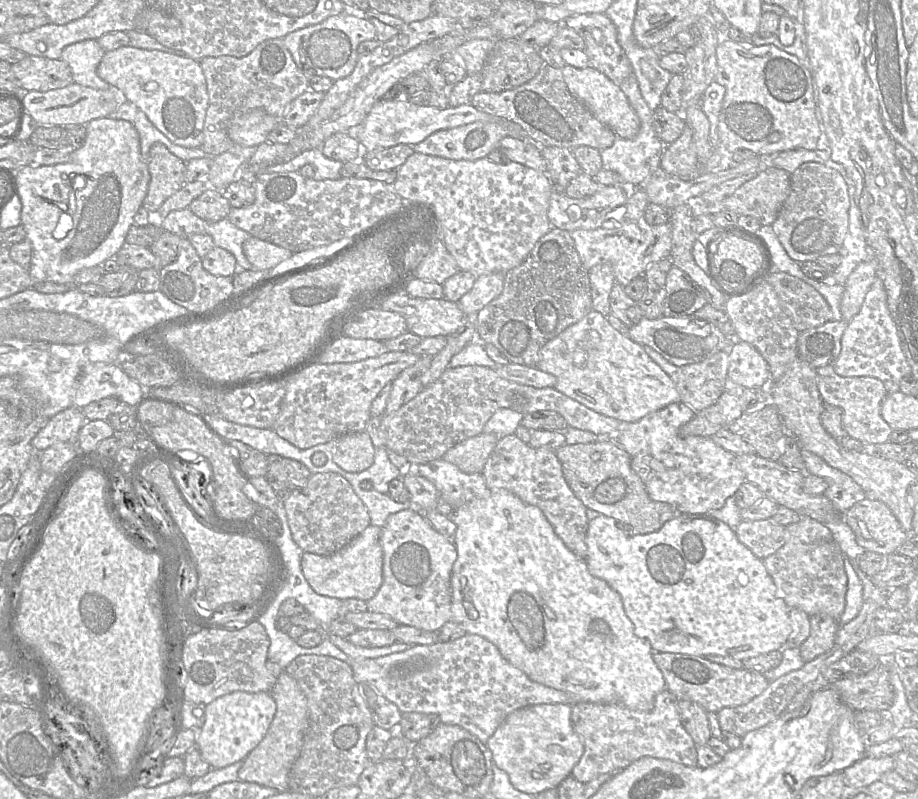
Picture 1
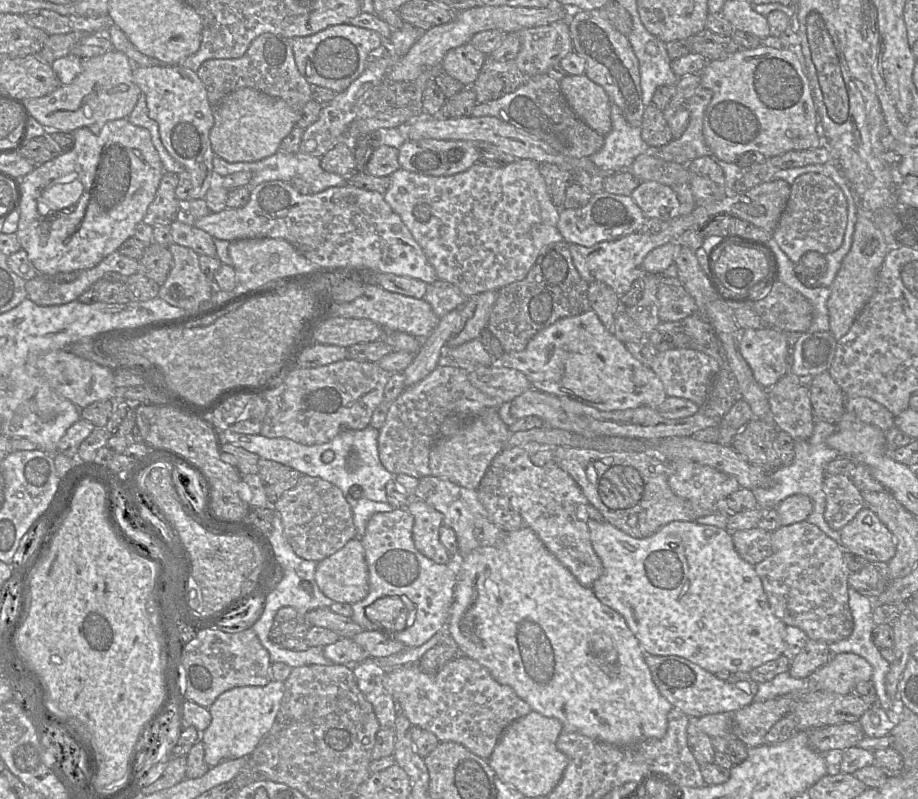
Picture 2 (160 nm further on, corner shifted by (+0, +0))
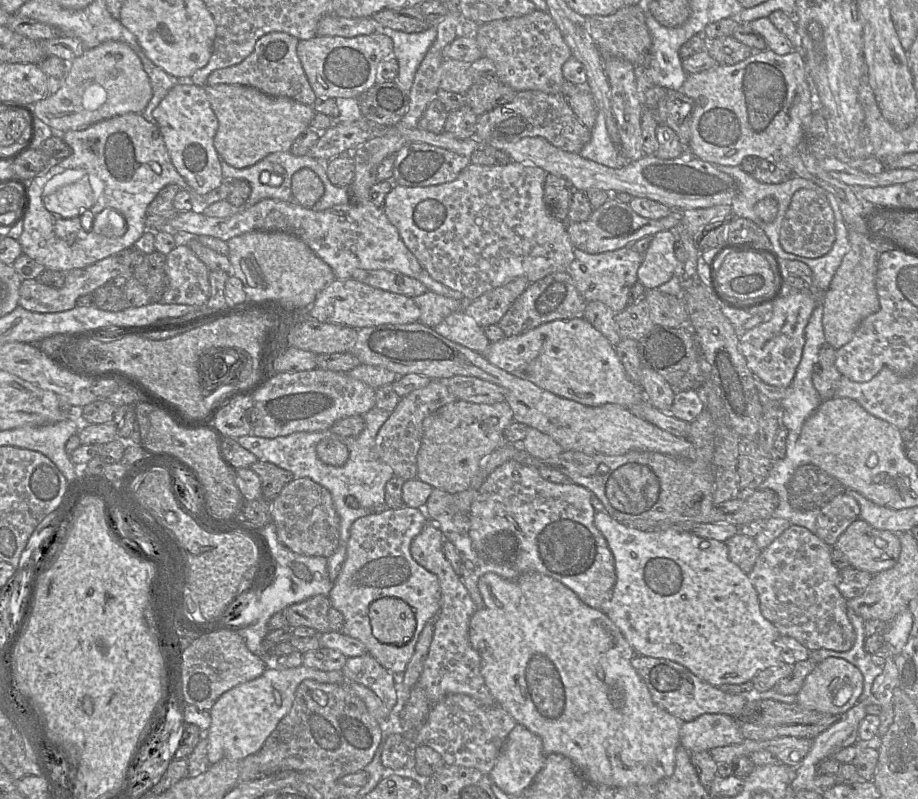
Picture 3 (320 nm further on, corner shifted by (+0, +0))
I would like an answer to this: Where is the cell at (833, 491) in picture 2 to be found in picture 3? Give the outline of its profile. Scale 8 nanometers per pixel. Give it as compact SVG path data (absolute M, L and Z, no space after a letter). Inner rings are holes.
M847 493L840 494L820 509L815 535L833 547L841 534L857 519L860 519L857 501Z

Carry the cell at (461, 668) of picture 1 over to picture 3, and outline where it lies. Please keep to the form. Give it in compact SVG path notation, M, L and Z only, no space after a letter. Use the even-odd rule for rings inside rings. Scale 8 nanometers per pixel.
M450 694L430 709L428 718L414 738L414 747L426 745L437 751L446 765L475 768L489 775L517 722L495 704L485 707L465 694Z

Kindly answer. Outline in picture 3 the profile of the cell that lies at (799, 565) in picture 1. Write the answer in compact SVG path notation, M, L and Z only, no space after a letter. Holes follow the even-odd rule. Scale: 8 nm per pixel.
M791 525L786 529L779 537L777 537L769 546L761 550L759 557L757 558L753 569L747 574L751 583L758 593L760 610L764 618L771 622L778 630L779 635L792 637L797 640L801 645L810 651L826 649L836 652L848 651L852 648L855 642L855 631L847 616L847 600L841 595L836 587L836 579L838 577L839 570L834 566L831 560L832 547L824 543L815 534L812 534L804 527Z

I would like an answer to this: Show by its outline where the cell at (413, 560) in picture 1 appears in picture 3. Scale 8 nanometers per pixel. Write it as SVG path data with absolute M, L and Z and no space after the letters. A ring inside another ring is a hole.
M407 505L396 509L386 508L380 513L369 514L355 520L350 528L345 561L328 595L331 606L340 611L344 617L342 632L361 641L366 646L368 654L394 674L404 674L424 626L428 622L434 621L441 607L441 590L437 576L418 564L410 552L413 538L420 533L428 520L424 509ZM383 597L400 598L410 605L414 611L416 618L415 632L412 639L404 645L381 643L372 633L369 606L373 601Z

